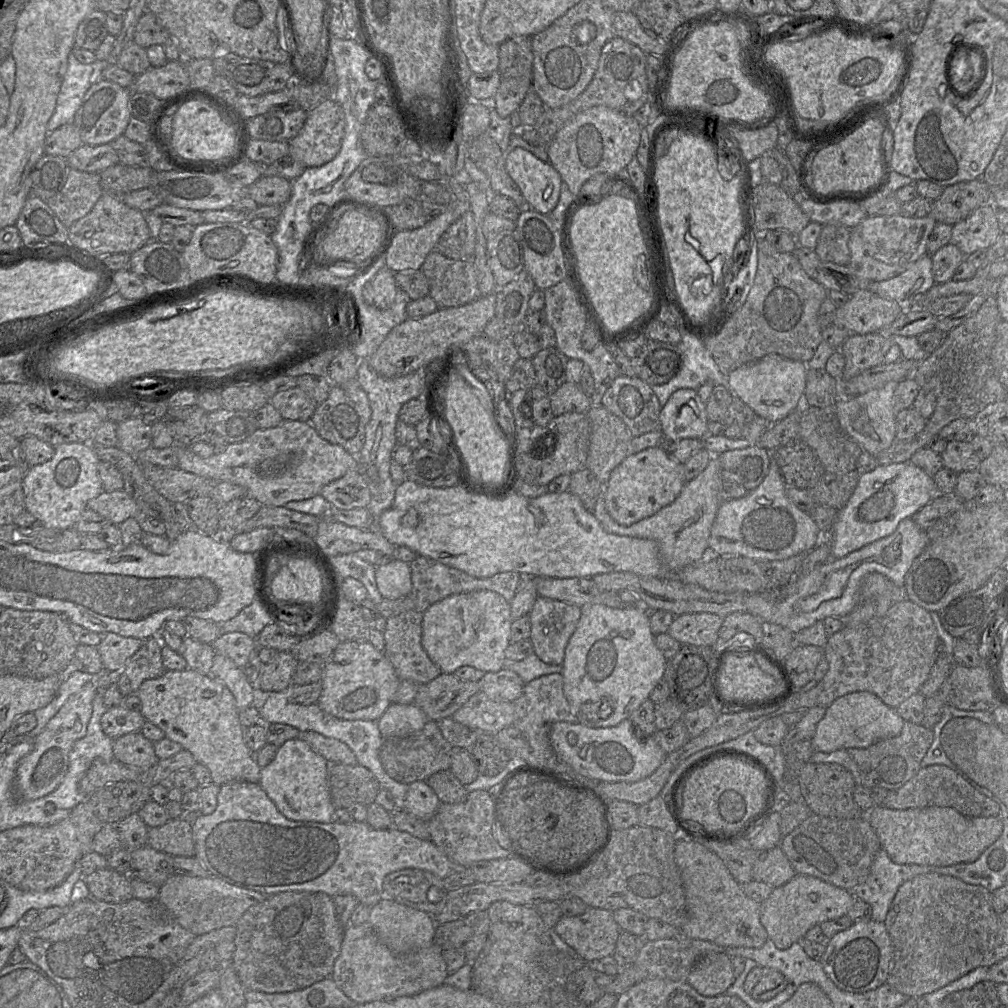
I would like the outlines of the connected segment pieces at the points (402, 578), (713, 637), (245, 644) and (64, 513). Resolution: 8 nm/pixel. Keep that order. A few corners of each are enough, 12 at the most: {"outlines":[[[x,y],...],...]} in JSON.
{"outlines":[[[384,559],[375,580],[384,599],[405,597],[412,588],[410,565]],[[677,615],[667,633],[682,645],[717,646],[723,618]],[[222,632],[215,653],[244,669],[257,641],[243,632]],[[63,443],[30,467],[24,509],[72,528],[102,491],[91,443]]]}

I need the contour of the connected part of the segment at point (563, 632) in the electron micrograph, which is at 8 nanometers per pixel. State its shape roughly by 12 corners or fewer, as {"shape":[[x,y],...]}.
{"shape":[[538,597],[529,613],[534,653],[562,665],[581,608]]}

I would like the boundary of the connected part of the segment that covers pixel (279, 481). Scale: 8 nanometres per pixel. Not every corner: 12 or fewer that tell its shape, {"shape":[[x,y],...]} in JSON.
{"shape":[[283,419],[177,468],[262,506],[319,495],[359,467],[310,422]]}

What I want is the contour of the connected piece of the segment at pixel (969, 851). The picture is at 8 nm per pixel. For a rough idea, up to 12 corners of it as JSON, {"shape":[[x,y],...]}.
{"shape":[[950,807],[864,813],[899,865],[976,861],[998,816]]}

